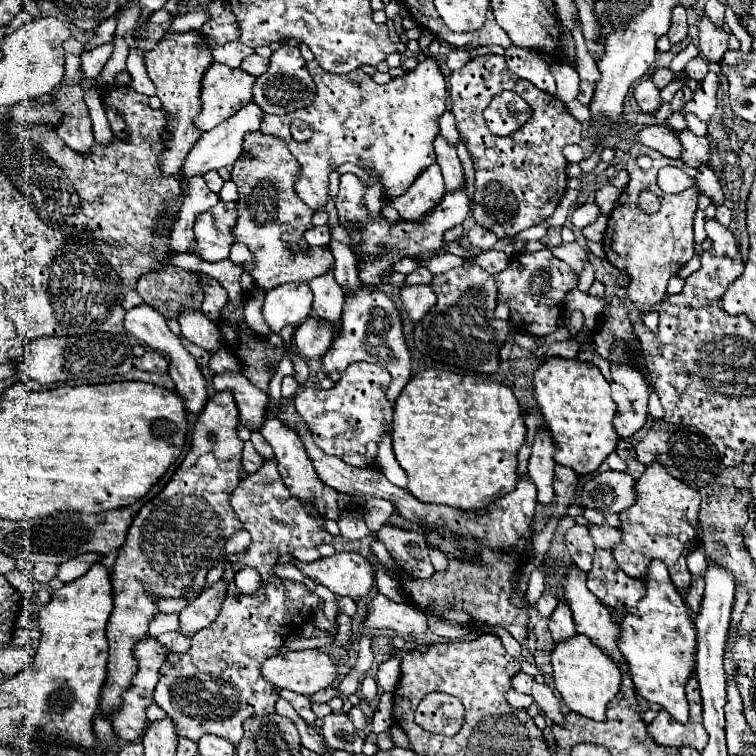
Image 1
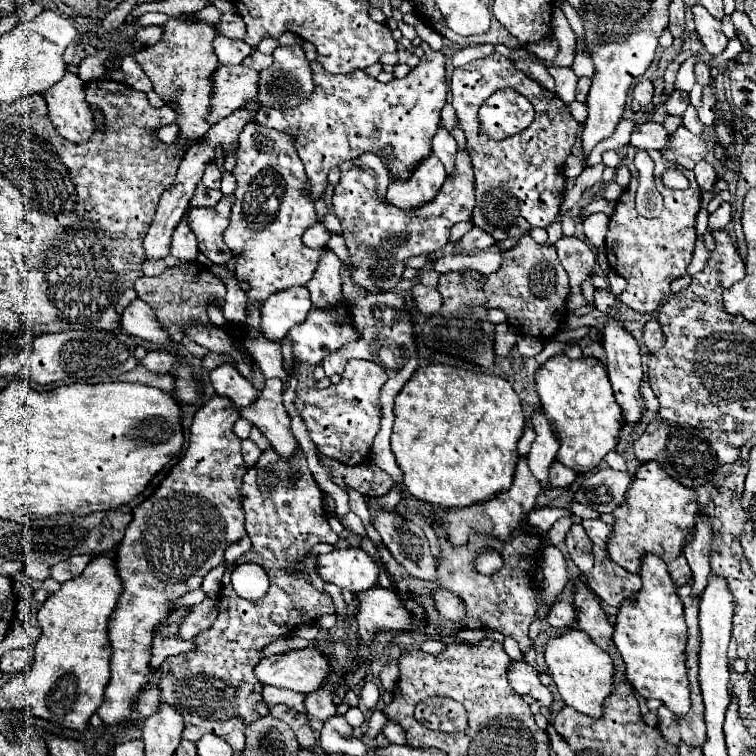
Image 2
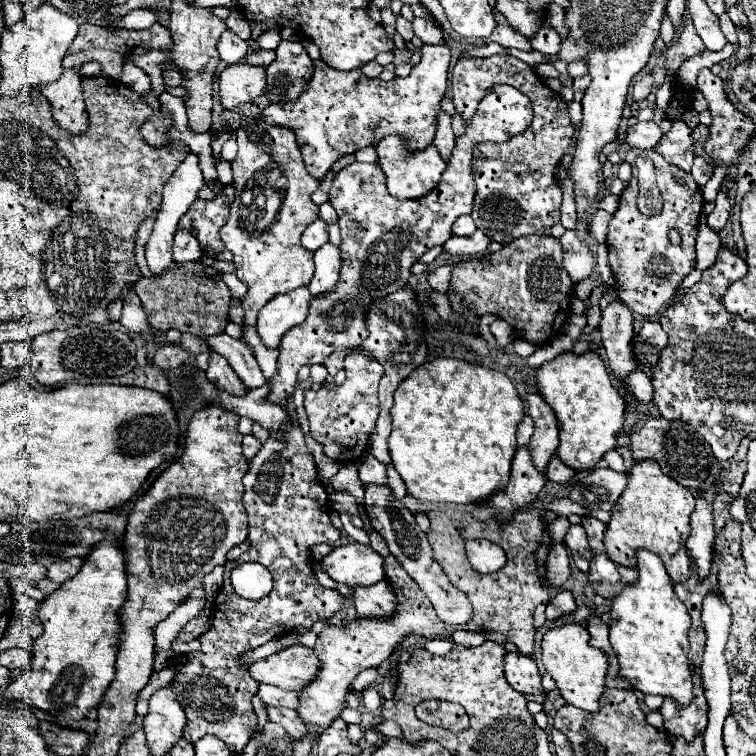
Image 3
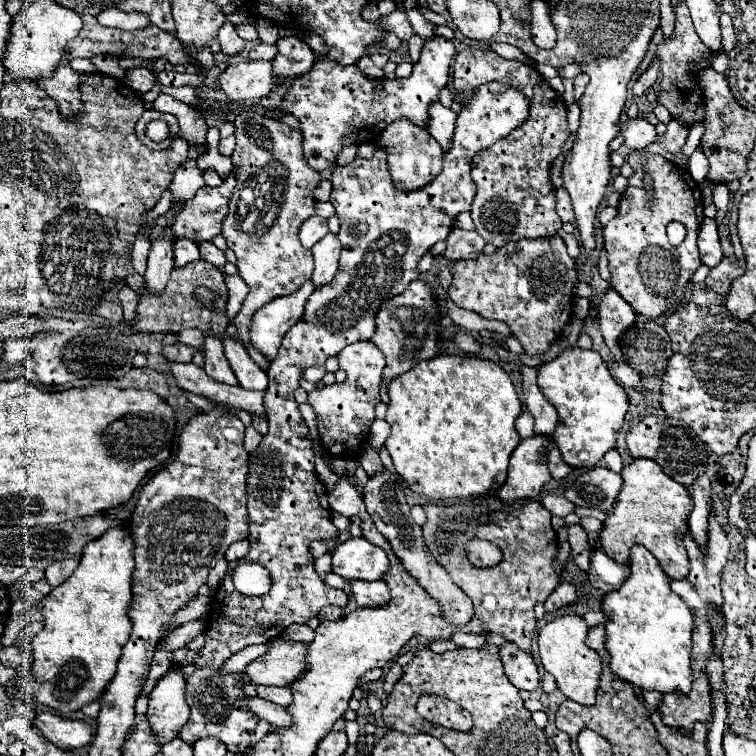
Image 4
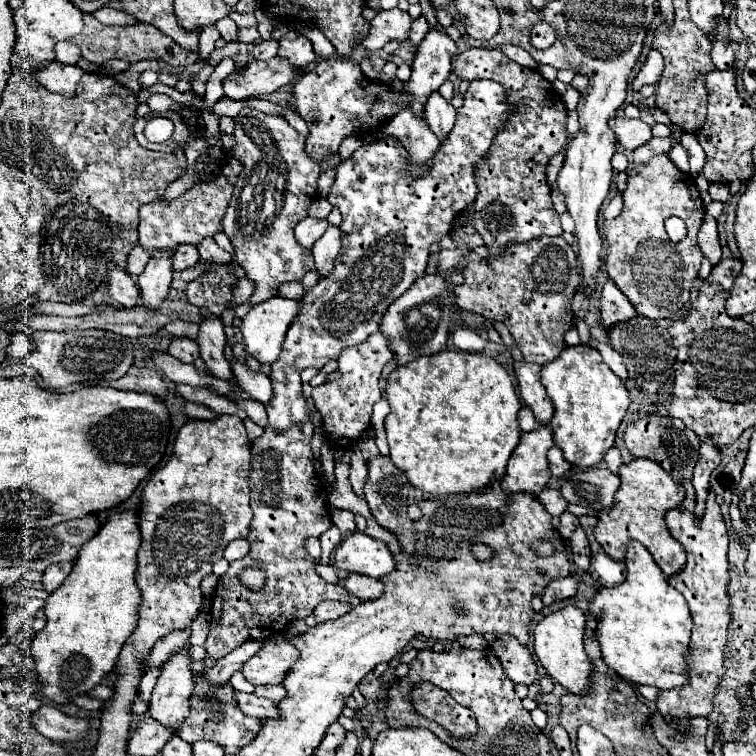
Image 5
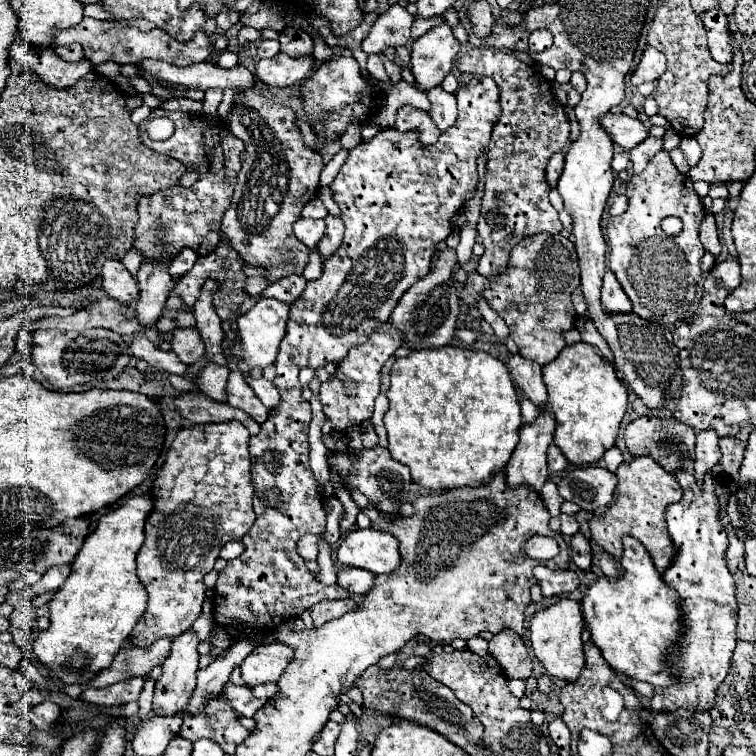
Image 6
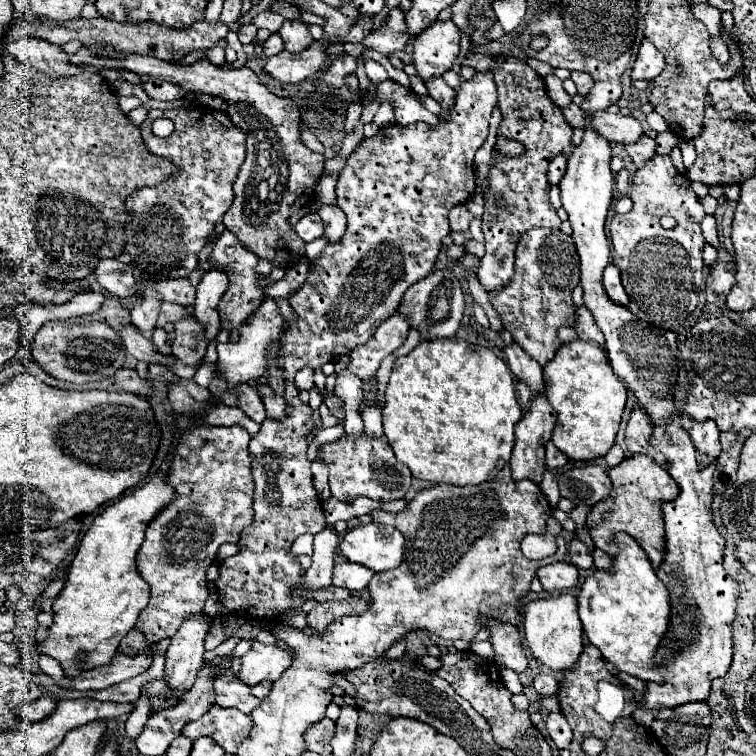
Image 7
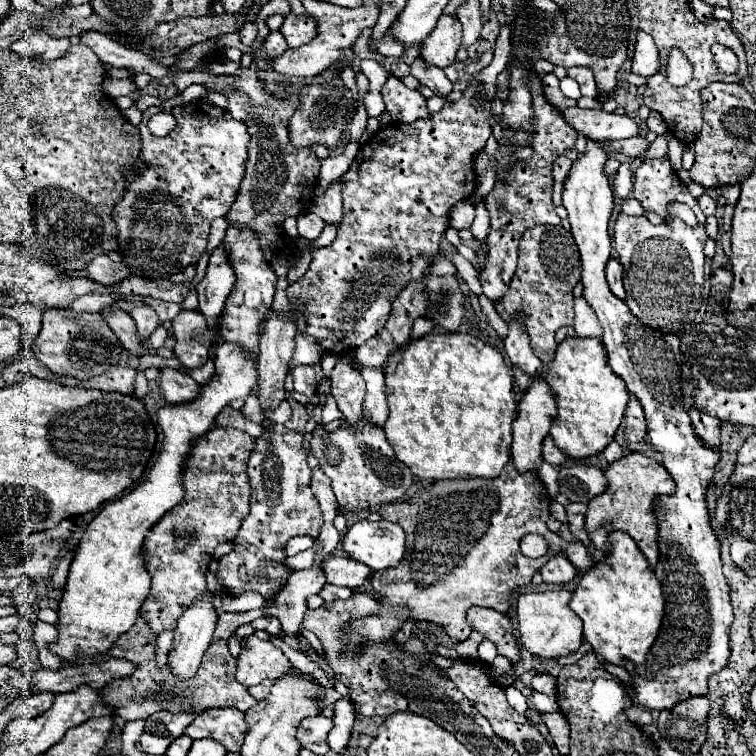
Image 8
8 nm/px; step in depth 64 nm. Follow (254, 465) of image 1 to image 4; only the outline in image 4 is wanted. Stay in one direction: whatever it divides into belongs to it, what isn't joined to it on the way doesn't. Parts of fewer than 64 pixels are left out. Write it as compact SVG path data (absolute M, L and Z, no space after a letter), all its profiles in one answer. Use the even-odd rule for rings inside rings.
M248 428L248 436L244 438L244 448L246 448L246 452L248 454L252 454L254 452L254 448L258 448L258 444L260 444L260 440L262 440L262 434L256 430L256 428Z

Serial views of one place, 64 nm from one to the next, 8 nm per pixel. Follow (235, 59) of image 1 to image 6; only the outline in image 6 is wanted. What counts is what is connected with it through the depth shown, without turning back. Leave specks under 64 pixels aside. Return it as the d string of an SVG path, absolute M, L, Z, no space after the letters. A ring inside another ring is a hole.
M226 8L226 10L224 10L222 14L218 14L218 18L216 18L216 24L218 24L218 28L222 28L222 30L232 28L236 22L238 22L238 12L234 12L232 8Z

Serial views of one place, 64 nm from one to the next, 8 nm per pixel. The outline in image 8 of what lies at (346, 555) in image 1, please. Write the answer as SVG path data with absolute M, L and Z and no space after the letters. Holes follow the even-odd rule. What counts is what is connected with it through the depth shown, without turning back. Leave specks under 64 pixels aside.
M360 520L342 538L344 552L376 570L398 566L404 556L404 532L392 522Z

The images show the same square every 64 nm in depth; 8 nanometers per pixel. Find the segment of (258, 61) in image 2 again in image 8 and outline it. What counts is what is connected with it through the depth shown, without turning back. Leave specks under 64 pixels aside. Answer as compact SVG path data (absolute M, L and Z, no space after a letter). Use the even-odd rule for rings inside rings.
M270 32L262 46L264 46L264 52L266 52L268 58L276 58L276 56L280 56L288 48L286 46L286 40L282 38L280 32Z

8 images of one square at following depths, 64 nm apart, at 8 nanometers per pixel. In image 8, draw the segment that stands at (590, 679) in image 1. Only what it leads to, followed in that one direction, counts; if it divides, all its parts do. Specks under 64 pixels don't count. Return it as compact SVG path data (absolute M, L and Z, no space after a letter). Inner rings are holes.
M548 590L542 594L524 594L518 598L518 628L522 646L542 660L558 660L574 654L582 644L582 620L570 610L568 590Z

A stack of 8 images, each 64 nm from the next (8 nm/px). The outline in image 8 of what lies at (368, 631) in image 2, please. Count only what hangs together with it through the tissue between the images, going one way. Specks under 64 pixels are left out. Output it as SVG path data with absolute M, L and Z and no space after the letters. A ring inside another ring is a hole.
M330 556L326 560L326 578L330 584L336 586L346 586L350 590L356 590L364 584L364 580L372 574L372 570L362 564L362 562L354 562L352 558L340 558L340 556Z

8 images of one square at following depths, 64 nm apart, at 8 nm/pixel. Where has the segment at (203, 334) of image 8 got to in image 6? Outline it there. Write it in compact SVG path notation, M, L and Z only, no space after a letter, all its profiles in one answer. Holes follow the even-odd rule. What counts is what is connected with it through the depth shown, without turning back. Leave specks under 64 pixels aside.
M194 328L176 330L176 334L172 336L172 352L188 366L198 362L204 356L204 344L200 340L198 330Z

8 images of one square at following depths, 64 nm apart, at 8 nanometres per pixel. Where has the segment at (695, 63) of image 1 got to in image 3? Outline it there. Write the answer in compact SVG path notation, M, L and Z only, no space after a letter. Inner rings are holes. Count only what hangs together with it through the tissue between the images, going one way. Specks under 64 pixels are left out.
M702 68L698 74L698 90L704 94L708 100L710 112L712 112L712 126L710 126L710 138L704 144L704 150L716 160L716 166L734 166L740 156L740 148L744 148L750 142L750 134L754 132L754 122L752 118L744 116L740 110L732 106L724 92L724 82L714 76L708 68Z

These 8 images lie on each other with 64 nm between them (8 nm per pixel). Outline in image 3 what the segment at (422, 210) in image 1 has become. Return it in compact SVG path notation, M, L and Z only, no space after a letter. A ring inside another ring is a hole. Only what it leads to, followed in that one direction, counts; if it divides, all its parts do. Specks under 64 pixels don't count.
M386 136L376 146L376 152L380 156L380 164L386 174L388 192L398 200L416 200L418 196L426 196L426 192L432 192L434 184L438 184L438 180L442 178L442 172L446 170L446 162L442 162L434 146L428 146L426 150L420 150L420 152L408 152L402 146L404 144L398 136Z

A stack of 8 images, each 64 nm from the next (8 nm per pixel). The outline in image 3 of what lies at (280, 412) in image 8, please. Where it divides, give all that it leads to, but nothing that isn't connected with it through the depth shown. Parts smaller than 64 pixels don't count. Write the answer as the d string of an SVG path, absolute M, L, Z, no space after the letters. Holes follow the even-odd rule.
M224 332L218 336L204 338L204 340L214 352L218 352L220 356L224 356L230 362L234 372L240 376L240 380L248 388L258 388L266 382L266 378L262 376L262 370L258 368L254 354L250 352L250 348L242 340L234 340Z

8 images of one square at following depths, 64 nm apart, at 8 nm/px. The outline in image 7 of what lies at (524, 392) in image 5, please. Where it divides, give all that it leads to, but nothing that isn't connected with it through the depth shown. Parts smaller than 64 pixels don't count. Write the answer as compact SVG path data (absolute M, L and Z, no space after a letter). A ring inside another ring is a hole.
M512 344L512 346L506 346L504 348L506 352L506 362L508 362L508 368L512 370L512 374L522 380L530 392L544 392L544 380L542 380L542 366L532 360L518 344Z

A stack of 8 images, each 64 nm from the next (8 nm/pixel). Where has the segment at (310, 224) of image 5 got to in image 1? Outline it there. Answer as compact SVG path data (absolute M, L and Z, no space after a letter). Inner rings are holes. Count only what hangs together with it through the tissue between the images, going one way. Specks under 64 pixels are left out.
M312 226L304 234L304 238L306 238L306 242L310 246L328 246L328 242L330 242L330 230L328 230L328 226L320 226L320 228Z

